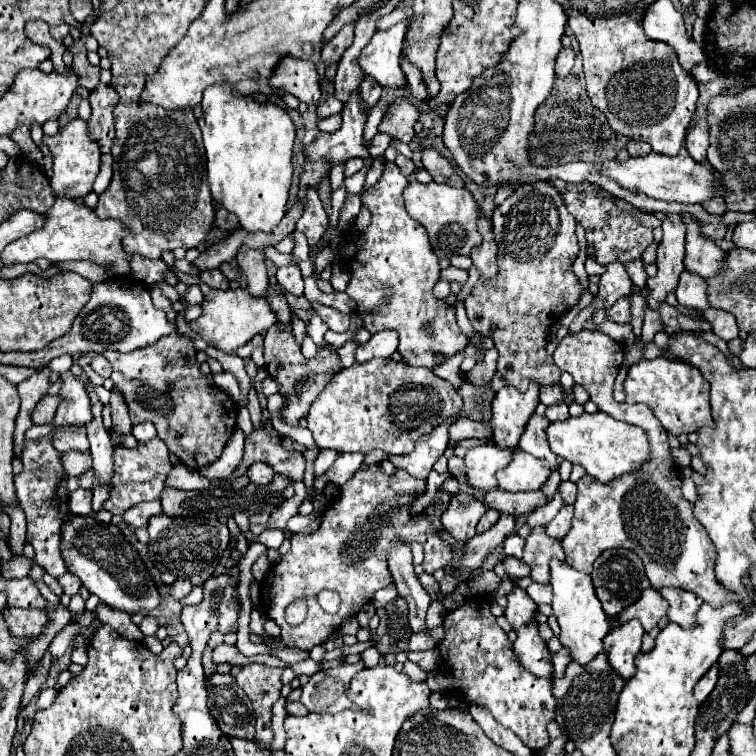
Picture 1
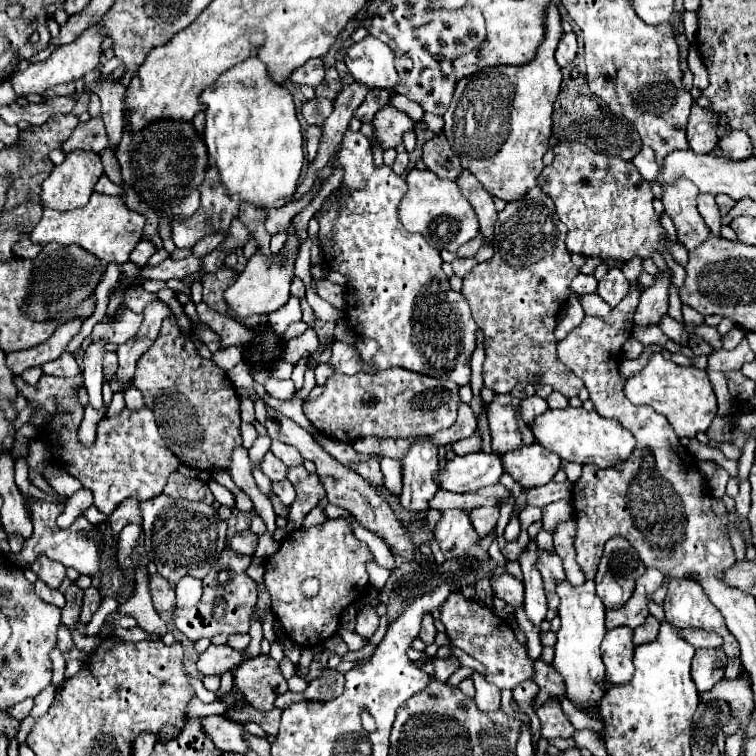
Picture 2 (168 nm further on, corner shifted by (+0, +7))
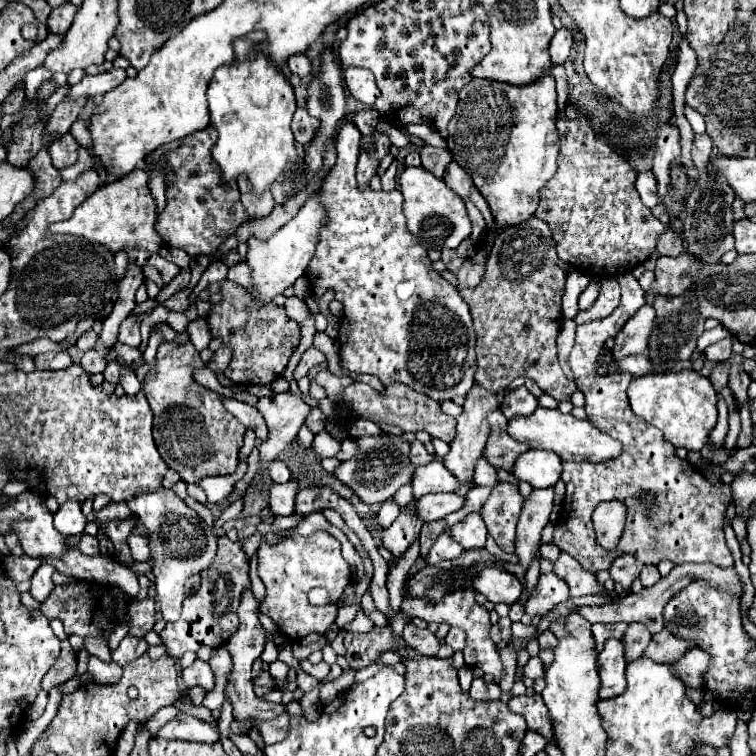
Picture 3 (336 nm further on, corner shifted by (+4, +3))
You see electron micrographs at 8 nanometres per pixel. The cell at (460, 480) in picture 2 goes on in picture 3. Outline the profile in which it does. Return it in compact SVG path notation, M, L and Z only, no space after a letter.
M431 461L425 467L417 467L413 475L413 495L421 497L427 493L455 493L461 481L441 463Z

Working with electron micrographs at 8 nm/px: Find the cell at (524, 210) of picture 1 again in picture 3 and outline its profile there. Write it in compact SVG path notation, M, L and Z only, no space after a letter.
M533 215L521 225L501 227L485 263L483 281L475 289L459 291L471 309L477 333L475 383L487 391L499 393L519 377L533 379L557 401L567 401L577 391L575 381L565 377L555 347L563 321L561 293L567 279L557 261L555 239L547 223Z

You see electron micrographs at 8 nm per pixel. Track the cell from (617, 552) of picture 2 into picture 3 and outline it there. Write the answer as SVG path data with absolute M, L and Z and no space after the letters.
M619 555L613 559L609 567L609 575L617 585L621 585L623 591L629 591L631 583L639 577L641 569L643 565L633 555Z

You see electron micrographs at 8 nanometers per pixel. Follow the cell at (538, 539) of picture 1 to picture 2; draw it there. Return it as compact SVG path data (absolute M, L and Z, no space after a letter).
M539 551L537 567L543 575L543 583L547 591L555 591L555 587L565 581L565 569L561 565L561 559L557 555L551 555L547 551Z

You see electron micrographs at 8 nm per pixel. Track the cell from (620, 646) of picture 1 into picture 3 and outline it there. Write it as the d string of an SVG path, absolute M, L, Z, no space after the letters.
M619 639L605 641L603 651L597 657L597 669L601 677L601 689L599 689L601 699L617 697L627 689L625 665L627 661L623 653L623 643Z

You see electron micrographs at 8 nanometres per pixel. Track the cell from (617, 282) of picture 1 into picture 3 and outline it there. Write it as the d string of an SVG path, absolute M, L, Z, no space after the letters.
M607 277L601 281L601 289L599 289L599 297L593 305L593 309L587 309L587 311L579 311L577 317L575 317L575 323L581 325L585 321L591 321L591 319L601 319L601 317L607 317L609 313L613 313L619 305L619 299L621 299L621 289L619 289L619 283L615 277Z

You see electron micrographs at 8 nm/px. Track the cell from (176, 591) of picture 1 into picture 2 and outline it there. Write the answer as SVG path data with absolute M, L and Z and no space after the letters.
M151 575L149 579L149 591L153 597L153 607L157 609L157 613L167 613L171 609L175 609L175 591L163 581L161 575Z

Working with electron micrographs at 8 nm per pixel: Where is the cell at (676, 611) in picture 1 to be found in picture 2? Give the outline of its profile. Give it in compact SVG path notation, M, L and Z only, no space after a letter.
M671 579L665 597L665 619L675 627L701 627L723 637L727 657L739 657L737 639L729 633L719 609L705 597L701 585L693 579Z

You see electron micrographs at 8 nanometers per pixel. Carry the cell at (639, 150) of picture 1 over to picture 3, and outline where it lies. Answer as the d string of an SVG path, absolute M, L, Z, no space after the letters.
M651 171L637 173L637 191L647 207L657 205L657 191L655 189L657 189L657 183L655 183L655 177Z

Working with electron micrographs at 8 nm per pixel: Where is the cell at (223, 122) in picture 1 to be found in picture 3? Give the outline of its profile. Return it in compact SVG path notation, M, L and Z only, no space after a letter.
M253 31L237 39L237 65L217 69L207 87L211 125L219 133L211 155L221 167L225 181L245 175L255 195L263 195L279 175L287 173L297 163L297 149L289 127L295 113L293 87L287 83L285 75L273 67L267 55L257 55L253 61L247 59L249 47L265 37L267 35L261 31Z

